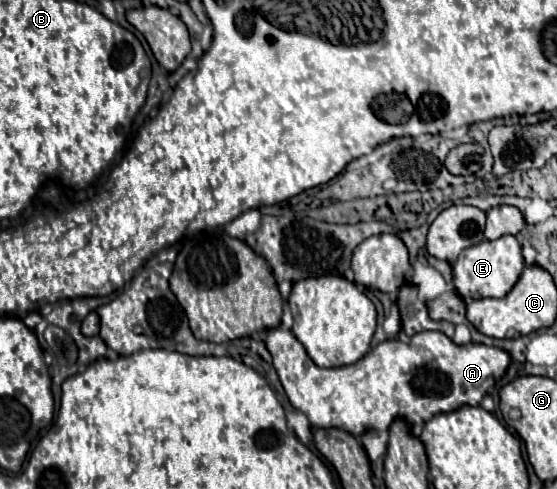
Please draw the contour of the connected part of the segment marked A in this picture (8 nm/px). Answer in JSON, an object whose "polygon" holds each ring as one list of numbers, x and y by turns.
{"polygon":[[270,328,266,330,266,348,272,354,274,368,280,376,280,382,290,398,290,404,304,412,314,428,342,428,354,436,360,436,362,432,374,428,374,430,388,430,394,418,404,418,410,426,430,420,436,414,458,410,466,404,480,406,482,398,488,394,488,390,508,372,512,358,506,350,496,346,484,346,484,344,454,344,446,334,442,332,420,332,414,334,412,340,400,342,400,340,386,340,372,348,362,360,340,366,340,368,320,368,316,366,310,356,306,354,304,346,298,342,298,338,290,330,282,328]]}

